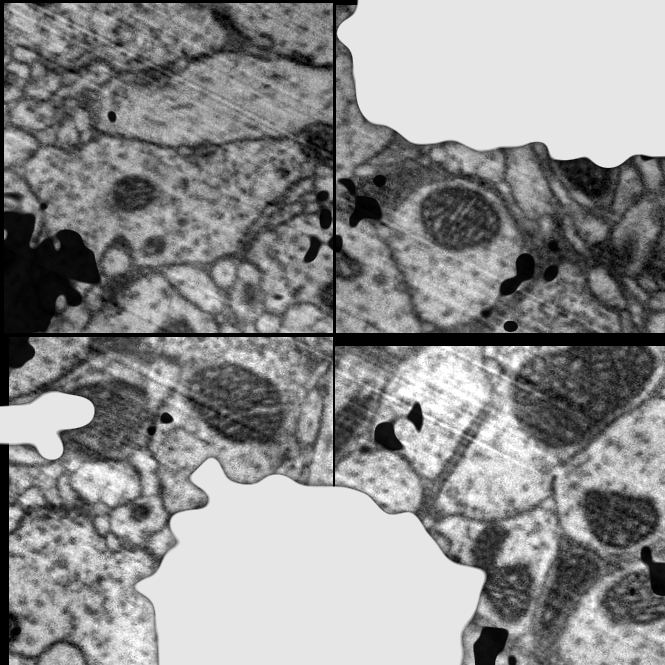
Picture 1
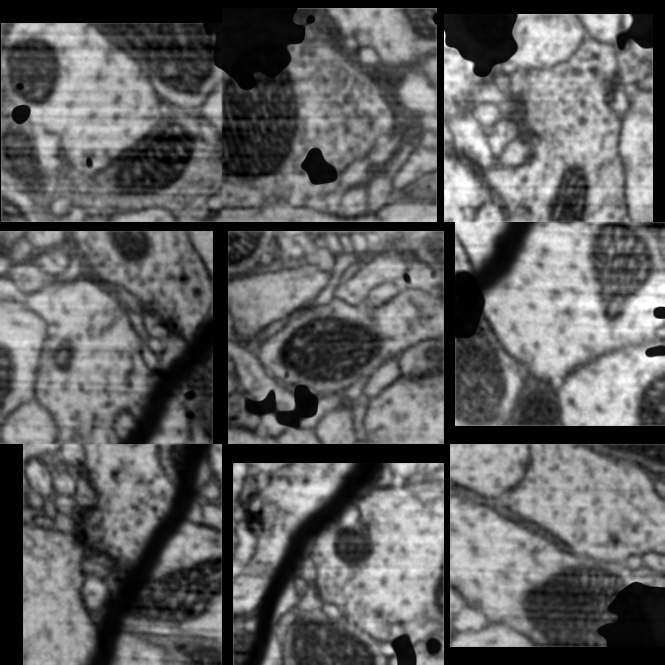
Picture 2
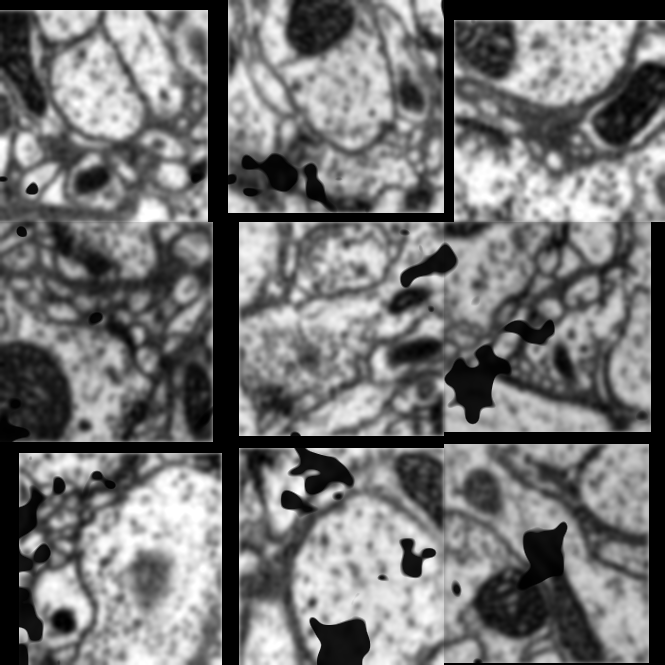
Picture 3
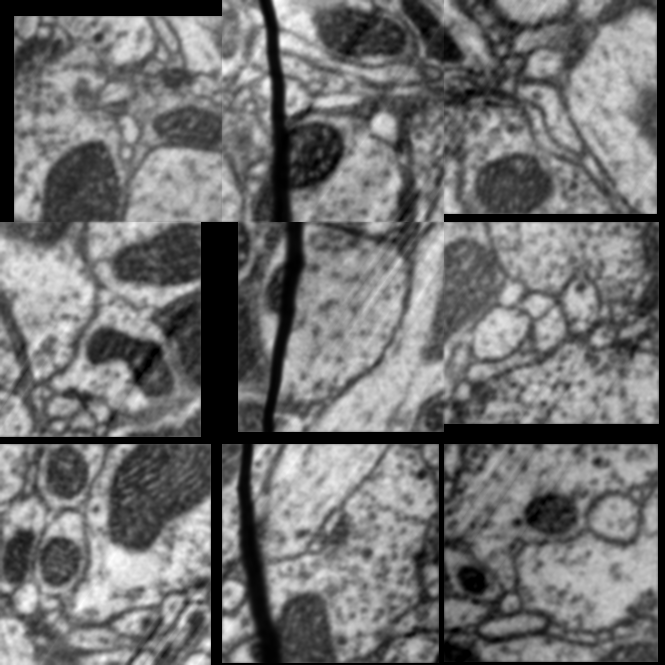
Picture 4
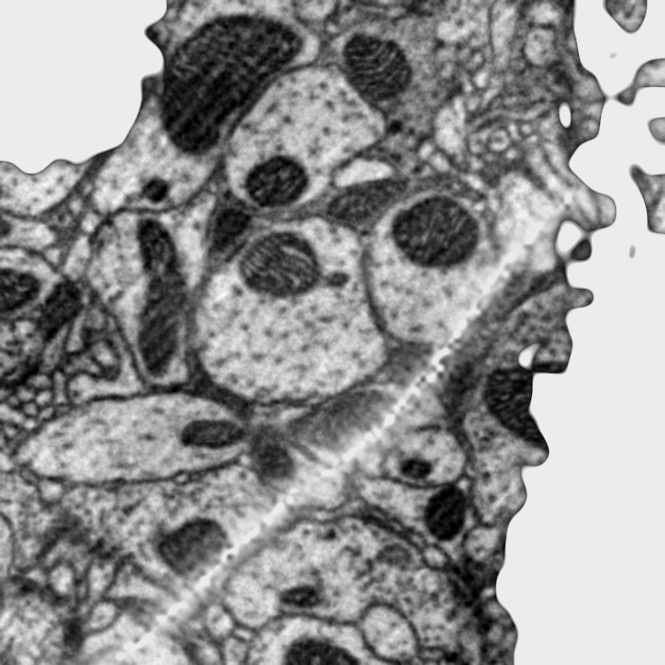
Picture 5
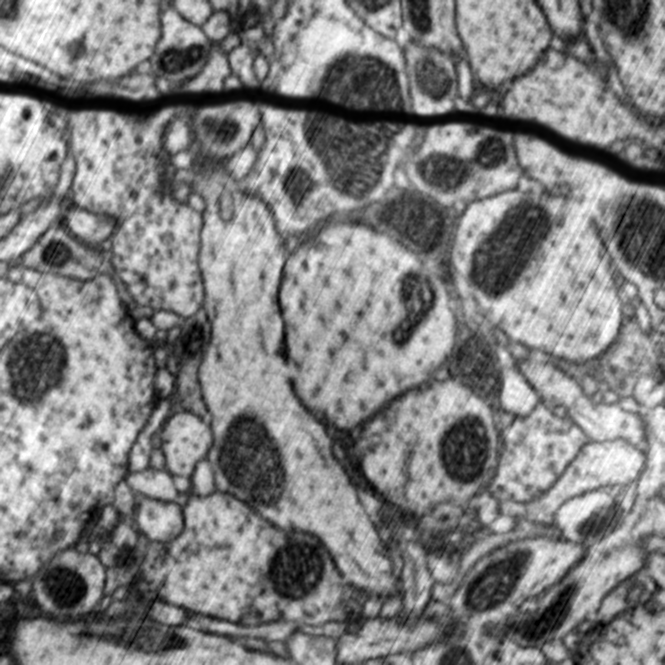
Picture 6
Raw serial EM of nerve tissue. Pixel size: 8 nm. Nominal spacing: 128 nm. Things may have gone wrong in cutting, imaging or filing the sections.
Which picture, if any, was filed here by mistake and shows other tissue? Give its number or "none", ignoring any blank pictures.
none

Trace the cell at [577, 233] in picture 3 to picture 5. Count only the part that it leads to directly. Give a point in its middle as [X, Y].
[433, 457]

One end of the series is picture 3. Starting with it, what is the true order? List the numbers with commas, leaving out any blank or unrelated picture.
3, 6, 4, 1, 2, 5

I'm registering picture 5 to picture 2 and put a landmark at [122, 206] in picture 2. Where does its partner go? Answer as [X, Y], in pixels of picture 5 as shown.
[425, 107]

